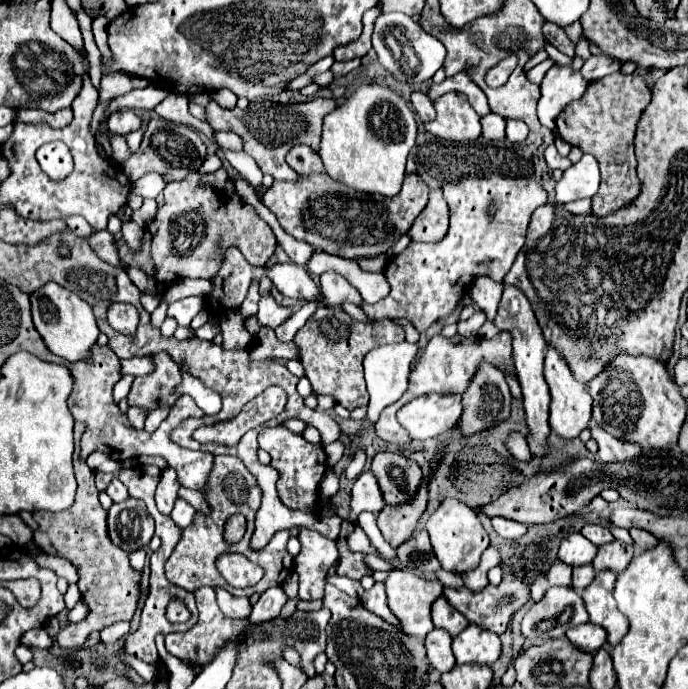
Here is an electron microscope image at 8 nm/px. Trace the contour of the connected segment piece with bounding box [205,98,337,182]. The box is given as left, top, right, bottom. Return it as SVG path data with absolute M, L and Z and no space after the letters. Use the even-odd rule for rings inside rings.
M315 98L309 102L297 102L297 104L277 104L269 100L259 100L259 102L251 102L245 112L241 112L239 108L225 110L217 102L211 102L205 110L213 130L231 130L243 138L245 142L243 150L257 162L263 174L271 174L275 180L295 182L299 180L299 174L287 166L285 154L295 144L307 144L311 150L319 152L323 118L331 110L335 110L335 106L337 102L333 98Z

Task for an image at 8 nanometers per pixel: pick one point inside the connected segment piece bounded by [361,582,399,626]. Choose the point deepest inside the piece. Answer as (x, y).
(375, 600)

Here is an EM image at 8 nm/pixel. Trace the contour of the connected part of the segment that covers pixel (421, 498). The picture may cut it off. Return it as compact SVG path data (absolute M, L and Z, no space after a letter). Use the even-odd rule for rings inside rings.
M439 448L435 452L435 458L431 460L431 466L429 466L429 476L425 476L423 482L419 484L419 494L415 494L415 502L405 502L403 506L385 506L379 512L377 526L383 532L383 538L393 548L399 548L399 544L403 544L407 538L411 538L421 514L427 508L427 500L429 500L427 486L441 460L443 460L443 448Z

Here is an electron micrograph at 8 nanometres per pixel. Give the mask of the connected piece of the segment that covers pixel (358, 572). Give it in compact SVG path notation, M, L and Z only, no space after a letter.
M337 538L337 546L339 546L337 574L349 576L349 578L353 578L353 580L361 580L361 576L371 574L371 570L363 564L363 554L353 554L353 552L349 552L343 538Z

